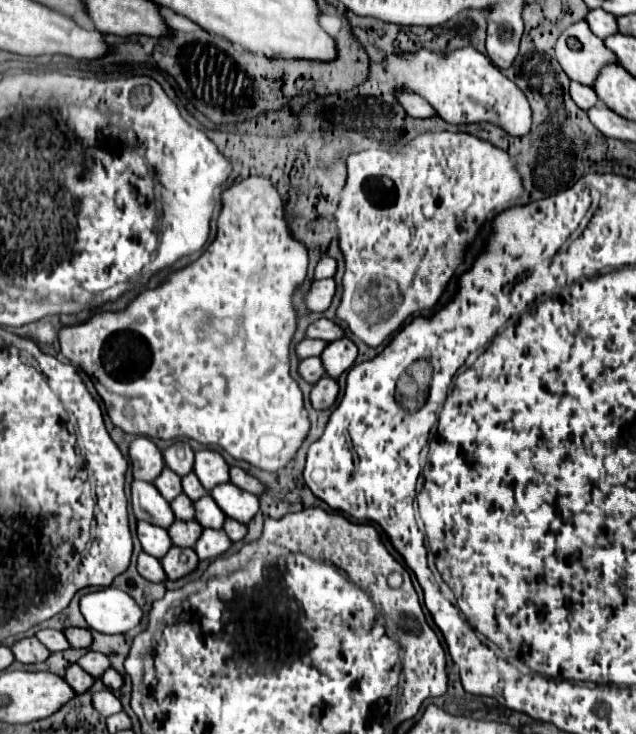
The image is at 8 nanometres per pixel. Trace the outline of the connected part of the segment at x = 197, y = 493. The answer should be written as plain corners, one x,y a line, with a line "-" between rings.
189,472
189,474
181,476
181,484
183,484
183,492
185,492
191,500
201,498
201,494
205,492
205,490
203,490
203,486
201,486
201,482
197,480
195,472

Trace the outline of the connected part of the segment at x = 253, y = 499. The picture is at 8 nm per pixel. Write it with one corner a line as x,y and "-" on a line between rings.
233,482
217,484
211,490
213,500
225,512
225,516
247,524
259,510
259,498
247,490
237,488

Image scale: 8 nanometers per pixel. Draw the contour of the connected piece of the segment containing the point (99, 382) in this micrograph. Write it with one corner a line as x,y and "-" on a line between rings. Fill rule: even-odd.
251,176
251,178
241,180
239,184
229,186
223,192
223,208
219,214
217,238
211,242
211,246
203,252
199,260
195,260
193,264
189,264
187,268
179,272
173,272
163,286
155,290
145,290
123,312
105,312
105,314
93,316
89,322
79,324
79,326
63,326
59,332
61,352
65,354
65,358
71,360
71,364
77,364
95,380
97,392
105,402
111,422
119,426
121,430
135,436
149,436
149,438
163,438
163,440
183,436
183,438
193,438
201,444
217,444
223,450
227,450
235,460
245,460
261,470
275,472
287,466
287,462
295,456
303,438
309,432
309,420
301,414
303,394
297,382
289,376
289,342
297,328
295,310
291,306
291,294
295,286
303,282
305,274
307,274
307,250
305,246
301,246
301,242
297,242
289,234
289,228
285,226
285,218
283,218
283,202
275,186
267,178

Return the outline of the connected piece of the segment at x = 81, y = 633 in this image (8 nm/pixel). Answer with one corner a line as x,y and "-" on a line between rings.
69,626
69,628
63,628
63,634
65,634
65,638
69,640
69,644
73,648
89,648
89,644
93,640
91,632
85,630
85,628
73,628
73,626

